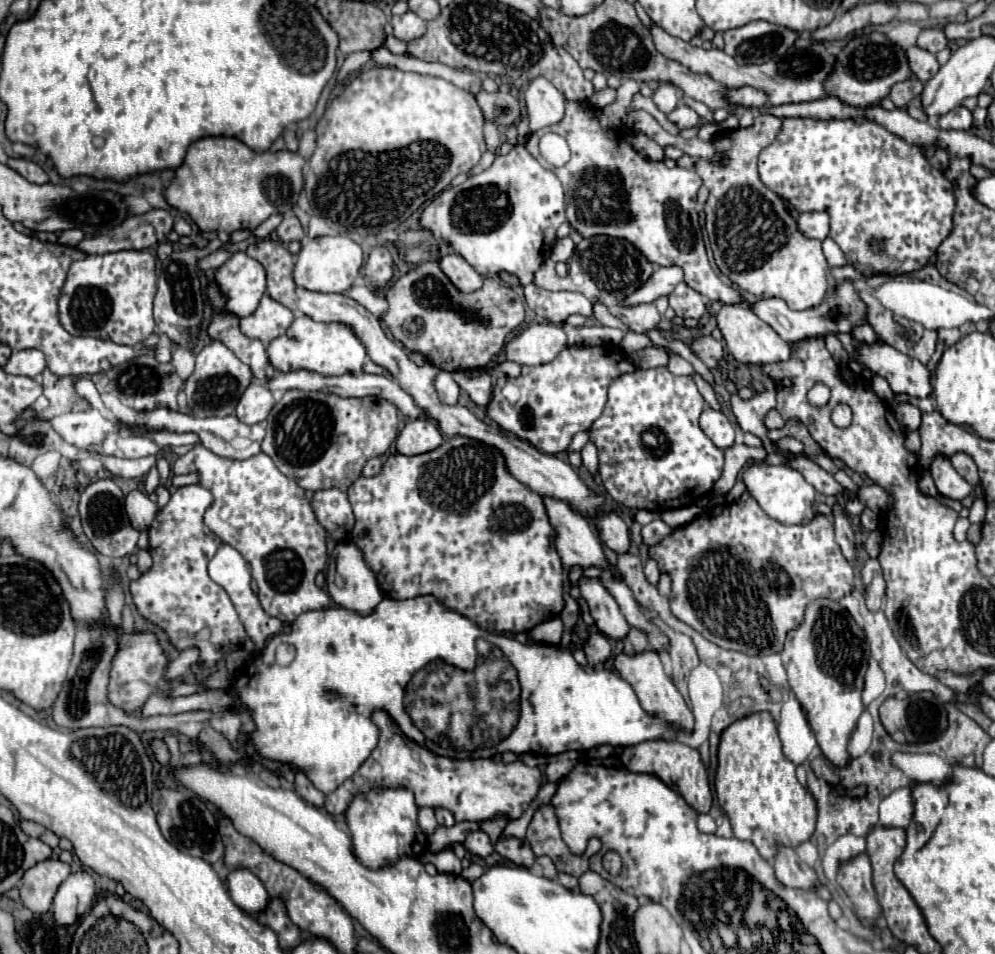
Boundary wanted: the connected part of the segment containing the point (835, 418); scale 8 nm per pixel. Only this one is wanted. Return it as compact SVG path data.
M840 404L837 405L832 412L831 419L833 423L841 428L845 428L851 424L852 412L849 406Z

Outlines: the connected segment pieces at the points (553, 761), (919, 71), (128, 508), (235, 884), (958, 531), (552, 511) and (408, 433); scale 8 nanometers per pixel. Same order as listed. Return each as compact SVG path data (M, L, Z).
M563 752L563 754L549 756L549 758L547 758L545 780L547 780L547 782L557 782L557 780L563 778L577 762L579 762L579 754L577 754L577 752Z
M913 46L907 50L907 58L909 58L909 64L911 64L911 72L921 80L921 82L927 82L931 76L935 76L935 72L939 70L939 62L937 58L919 48L919 46Z
M129 492L125 498L125 512L129 516L129 522L135 530L147 530L157 516L159 508L155 502L149 500L145 492Z
M235 868L227 874L227 892L231 900L249 914L259 914L269 902L267 890L249 868Z
M958 518L954 527L954 537L958 542L965 541L967 539L967 530L971 523L968 518Z
M543 496L543 504L545 504L545 510L547 510L549 522L551 522L553 530L555 530L555 548L557 548L559 558L561 558L561 562L563 562L565 568L581 564L583 568L597 566L597 568L611 568L611 570L615 570L615 566L611 566L609 560L605 558L597 536L589 528L589 522L577 510L573 510L571 504L567 504L565 500L551 498L551 496Z
M411 420L397 438L397 452L405 456L425 454L443 444L443 436L433 420Z

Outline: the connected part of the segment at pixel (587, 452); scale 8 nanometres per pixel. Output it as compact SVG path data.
M587 442L585 448L581 450L581 456L583 456L583 466L589 470L591 476L595 476L595 474L597 474L597 466L599 466L595 444L593 444L593 442Z

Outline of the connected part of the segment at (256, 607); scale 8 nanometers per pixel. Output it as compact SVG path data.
M221 544L217 554L211 558L211 564L209 564L209 576L215 584L219 584L231 598L237 614L239 614L239 620L243 622L245 630L247 630L247 636L253 640L257 652L263 650L265 646L265 640L273 634L279 634L287 624L281 622L279 618L273 618L273 616L267 616L259 604L259 598L253 594L251 590L251 574L249 574L249 568L247 568L247 562L243 560L243 556L229 544Z

